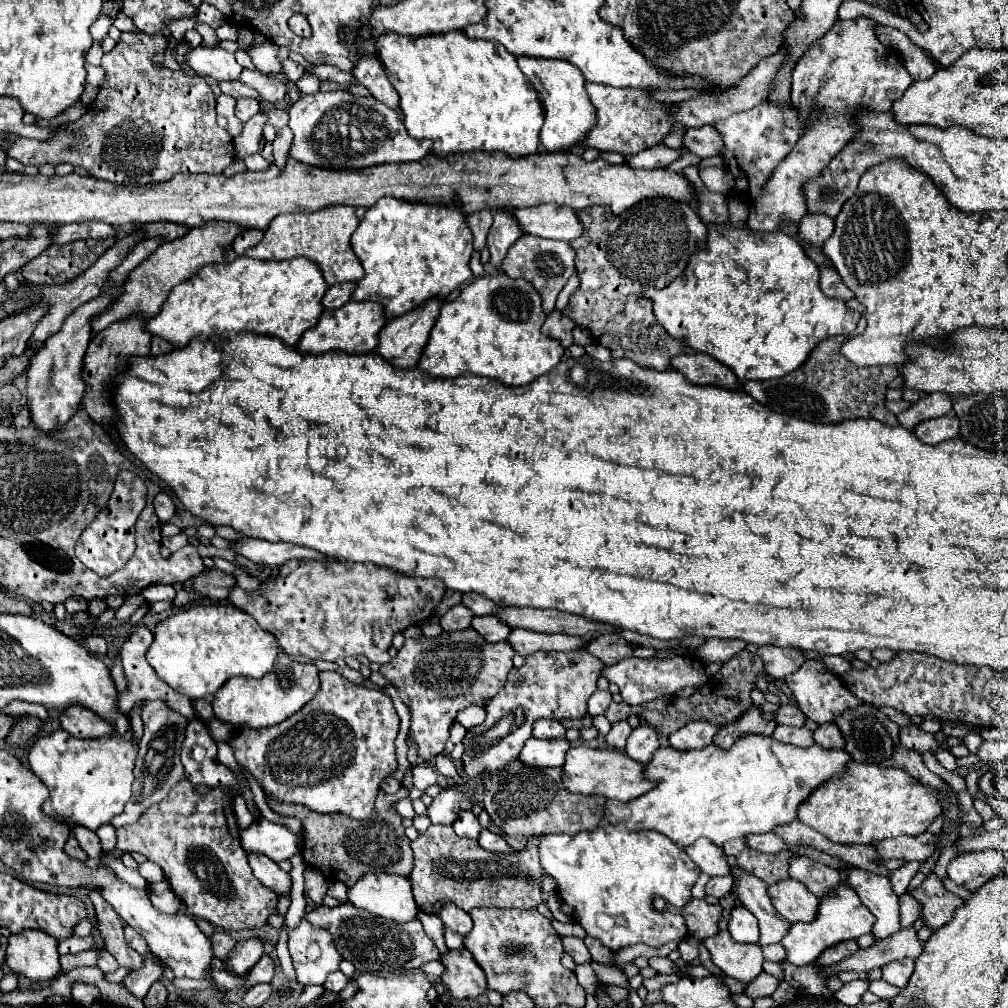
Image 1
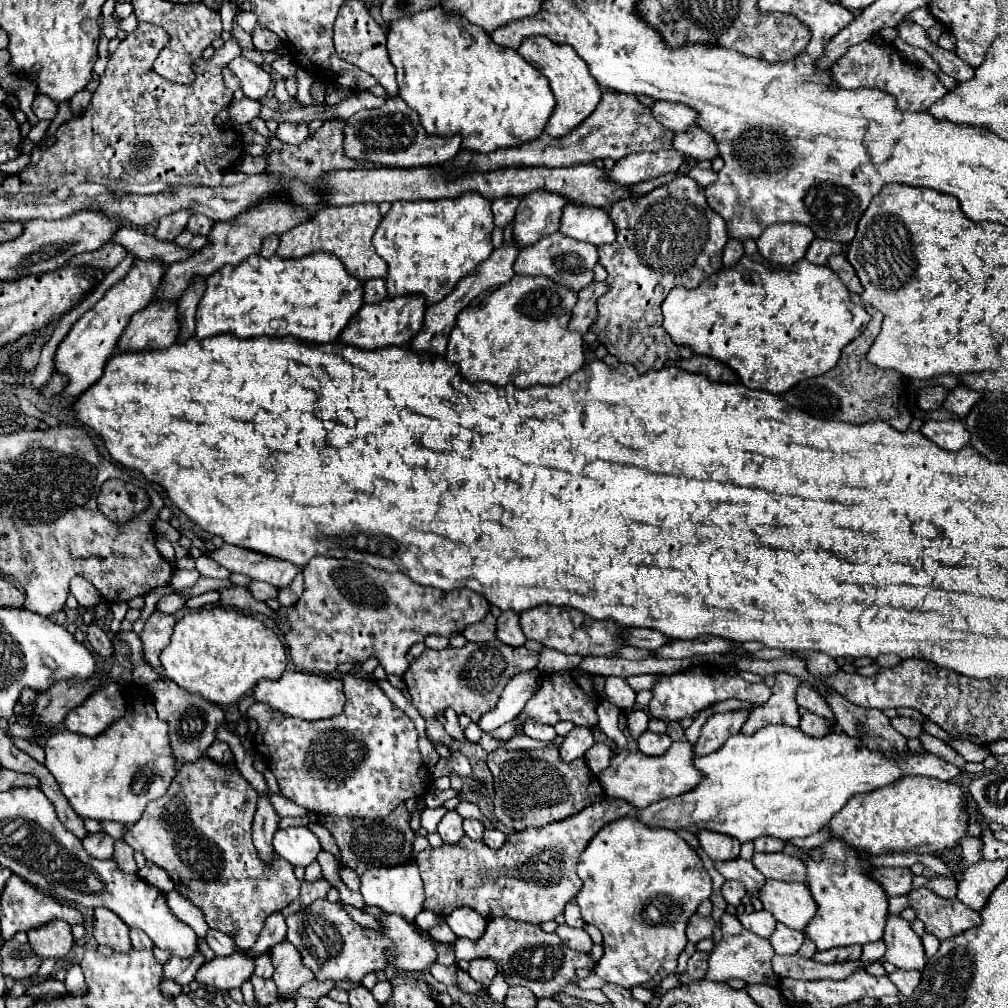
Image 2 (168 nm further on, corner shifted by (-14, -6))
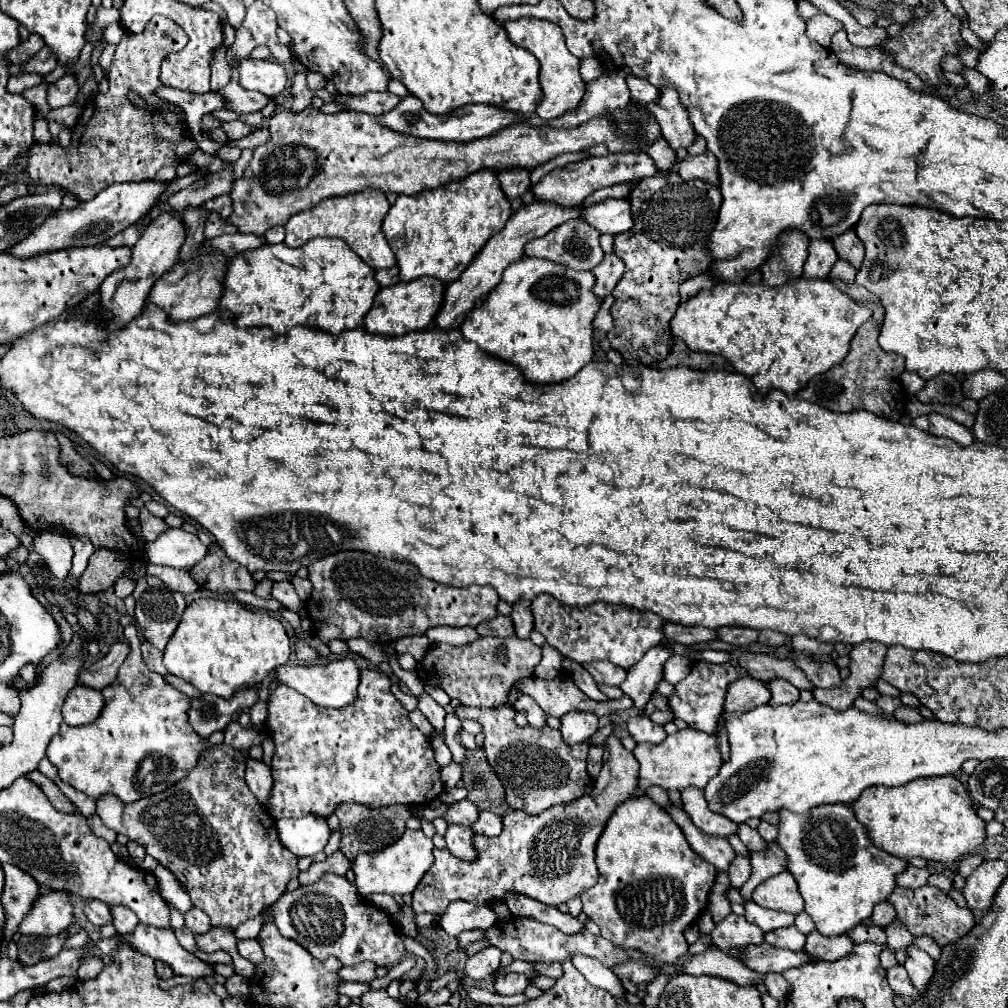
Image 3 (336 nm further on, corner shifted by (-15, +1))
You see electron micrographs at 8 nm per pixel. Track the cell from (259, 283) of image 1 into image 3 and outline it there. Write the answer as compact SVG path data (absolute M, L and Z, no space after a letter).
M316 237L298 249L284 243L264 245L230 261L220 311L232 311L236 319L240 317L240 327L266 325L276 333L286 333L296 325L306 325L340 333L364 325L364 317L380 291L374 275L376 271L336 237Z

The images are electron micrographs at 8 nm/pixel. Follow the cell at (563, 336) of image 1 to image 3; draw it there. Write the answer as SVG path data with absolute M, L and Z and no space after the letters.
M606 253L604 261L600 265L596 265L596 269L592 269L592 273L596 275L596 287L594 287L596 295L606 297L612 293L616 283L622 279L624 261L620 257L616 257L614 253Z

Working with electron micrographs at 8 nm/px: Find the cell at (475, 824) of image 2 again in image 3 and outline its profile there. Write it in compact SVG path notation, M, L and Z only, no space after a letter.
M464 799L464 801L458 801L458 803L452 803L448 807L448 811L444 813L444 821L446 823L458 823L458 825L472 825L476 821L476 815L478 815L478 807Z

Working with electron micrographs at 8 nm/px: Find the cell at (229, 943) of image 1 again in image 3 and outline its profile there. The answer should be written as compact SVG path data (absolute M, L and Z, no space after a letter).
M190 909L186 915L184 915L184 925L192 931L192 933L196 933L196 935L200 935L200 933L204 933L204 931L210 931L210 919L208 919L208 915L204 915L204 911L200 911L200 909Z

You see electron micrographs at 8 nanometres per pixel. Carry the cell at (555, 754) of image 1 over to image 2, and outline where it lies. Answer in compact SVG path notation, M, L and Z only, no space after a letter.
M577 726L577 728L573 728L573 730L565 736L565 740L563 740L561 748L559 748L559 758L561 758L563 762L573 762L573 760L577 760L577 758L583 758L585 752L587 752L593 744L595 744L593 732L591 732L589 728Z

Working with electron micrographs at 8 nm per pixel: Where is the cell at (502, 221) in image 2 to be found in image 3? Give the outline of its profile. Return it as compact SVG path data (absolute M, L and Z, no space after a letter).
M522 167L502 169L498 173L498 179L500 179L500 185L502 185L508 199L522 197L530 189L530 171L522 169Z

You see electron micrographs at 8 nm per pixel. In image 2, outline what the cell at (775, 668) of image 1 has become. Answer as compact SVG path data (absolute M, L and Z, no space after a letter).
M787 672L775 674L775 686L773 686L771 698L765 704L755 706L749 712L749 718L743 724L741 732L751 736L759 728L769 726L769 724L785 724L785 726L797 728L801 716L797 712L795 692L797 692L799 686L801 686L799 676L793 676L793 674L787 674Z

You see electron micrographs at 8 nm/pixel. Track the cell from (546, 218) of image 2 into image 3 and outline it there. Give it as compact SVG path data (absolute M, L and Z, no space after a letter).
M618 151L618 153L608 153L604 157L586 157L582 161L552 169L546 177L542 177L540 183L532 185L532 191L534 191L536 199L556 201L560 205L572 207L572 205L582 205L582 201L596 189L618 185L618 183L638 183L640 179L652 177L654 173L656 173L656 165L652 163L652 159L646 153Z

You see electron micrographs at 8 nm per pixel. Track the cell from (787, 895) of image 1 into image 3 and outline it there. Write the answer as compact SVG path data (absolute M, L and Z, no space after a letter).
M782 871L774 877L768 877L752 891L752 901L760 907L772 911L786 911L798 915L804 909L804 899L800 897L798 885L790 871Z

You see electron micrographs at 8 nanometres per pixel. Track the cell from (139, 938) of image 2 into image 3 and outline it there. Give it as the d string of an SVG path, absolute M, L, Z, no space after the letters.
M112 905L110 907L110 913L112 913L112 925L116 927L116 931L118 933L128 933L128 931L134 931L136 929L136 925L138 925L138 917L132 913L132 911L128 911L126 907L116 907L116 905Z

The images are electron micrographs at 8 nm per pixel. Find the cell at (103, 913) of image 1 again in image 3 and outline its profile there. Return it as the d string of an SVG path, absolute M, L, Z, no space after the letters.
M92 899L92 901L88 901L84 905L84 915L96 927L102 927L102 925L106 925L106 923L112 921L110 919L110 911L108 911L108 905L104 905L102 901L96 901L96 899Z

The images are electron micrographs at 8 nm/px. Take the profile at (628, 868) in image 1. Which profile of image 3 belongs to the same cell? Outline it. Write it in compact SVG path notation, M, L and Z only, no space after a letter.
M646 795L630 797L628 801L620 803L620 807L616 807L606 823L604 833L598 839L596 865L600 871L598 883L580 895L584 903L584 913L600 927L602 937L612 941L614 945L622 949L648 951L648 955L656 959L656 967L644 967L640 961L614 967L616 977L628 977L634 983L652 981L658 969L664 967L664 963L676 963L676 959L684 955L684 951L688 951L684 929L706 909L708 893L716 879L716 867L712 867L690 849L688 841L684 839L680 827L672 821L672 817Z

